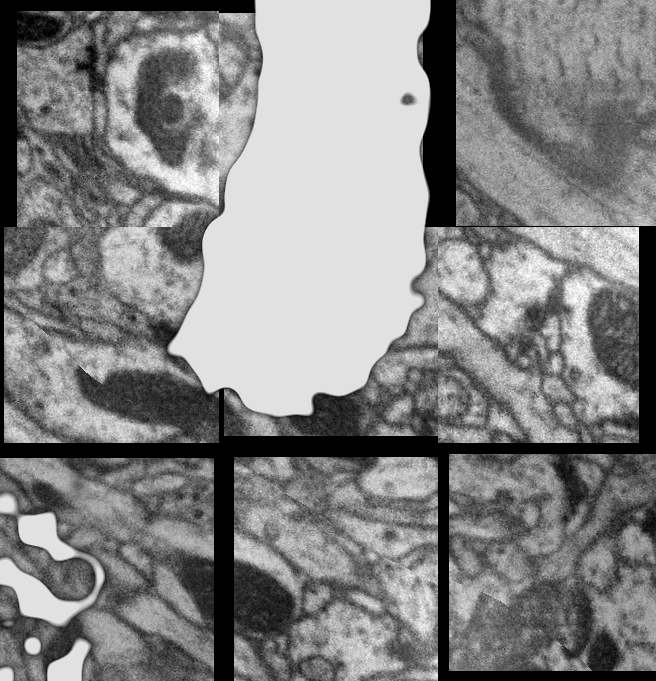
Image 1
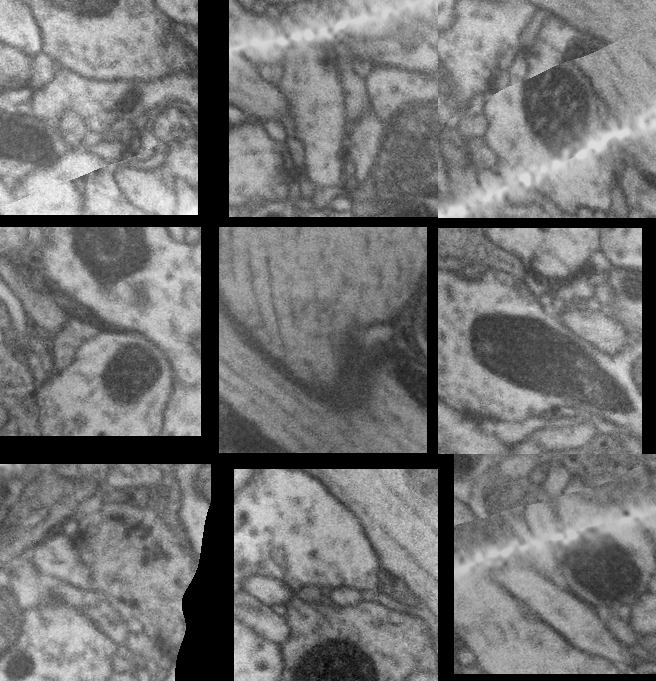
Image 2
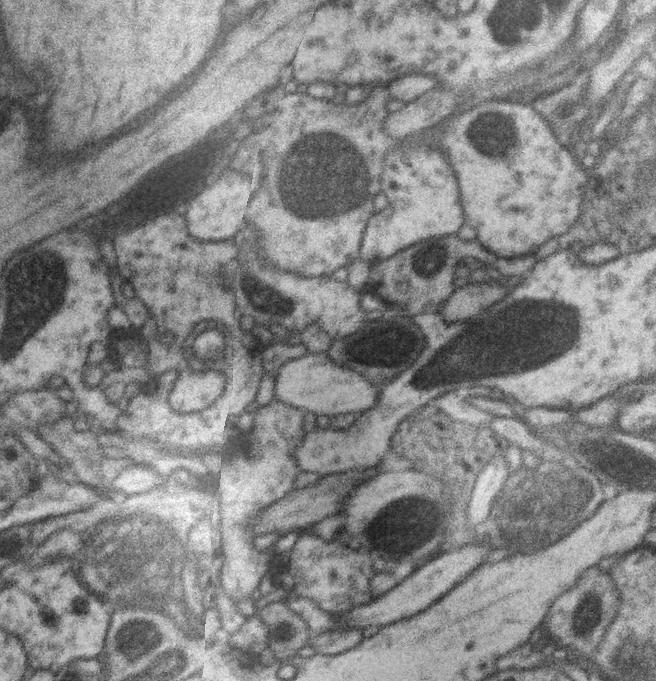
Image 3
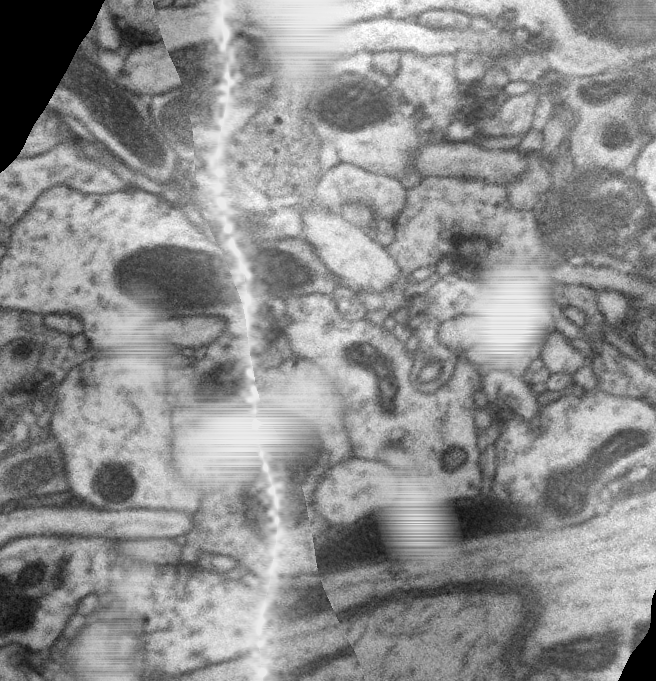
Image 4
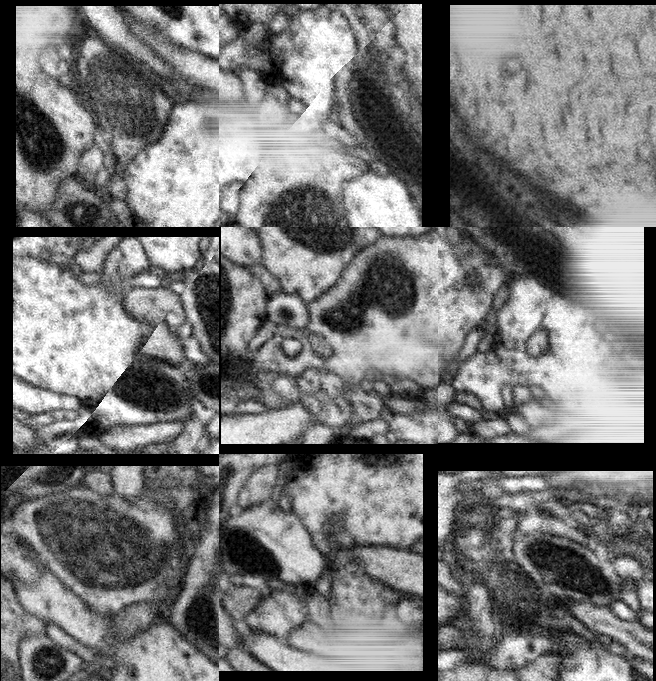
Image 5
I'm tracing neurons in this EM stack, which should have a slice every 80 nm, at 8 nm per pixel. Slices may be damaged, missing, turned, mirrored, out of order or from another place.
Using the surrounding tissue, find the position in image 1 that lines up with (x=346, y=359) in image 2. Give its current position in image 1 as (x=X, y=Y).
(x=628, y=161)

